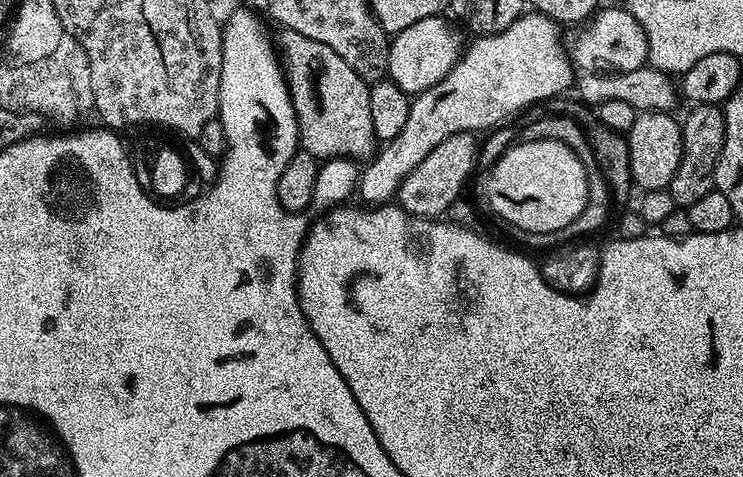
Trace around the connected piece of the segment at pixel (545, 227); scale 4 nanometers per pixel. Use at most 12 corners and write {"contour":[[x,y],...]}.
{"contour":[[516,142],[487,173],[488,204],[529,232],[588,201],[562,142]]}

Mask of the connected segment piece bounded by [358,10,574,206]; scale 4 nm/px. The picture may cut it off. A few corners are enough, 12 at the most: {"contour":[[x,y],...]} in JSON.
{"contour":[[532,10],[477,35],[363,165],[389,203],[434,146],[574,84],[561,25]]}

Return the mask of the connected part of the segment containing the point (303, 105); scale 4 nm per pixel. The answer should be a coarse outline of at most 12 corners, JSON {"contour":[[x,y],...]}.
{"contour":[[278,36],[300,148],[373,155],[370,84],[326,42]]}

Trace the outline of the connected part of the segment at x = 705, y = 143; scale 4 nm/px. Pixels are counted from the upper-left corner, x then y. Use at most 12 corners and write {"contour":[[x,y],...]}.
{"contour":[[718,104],[687,109],[667,186],[688,209],[710,194],[726,138]]}

